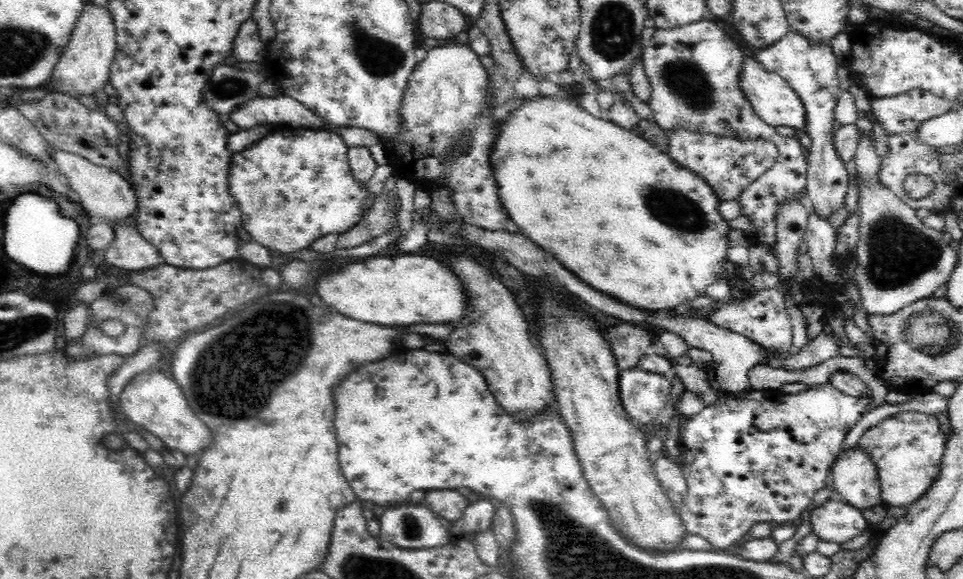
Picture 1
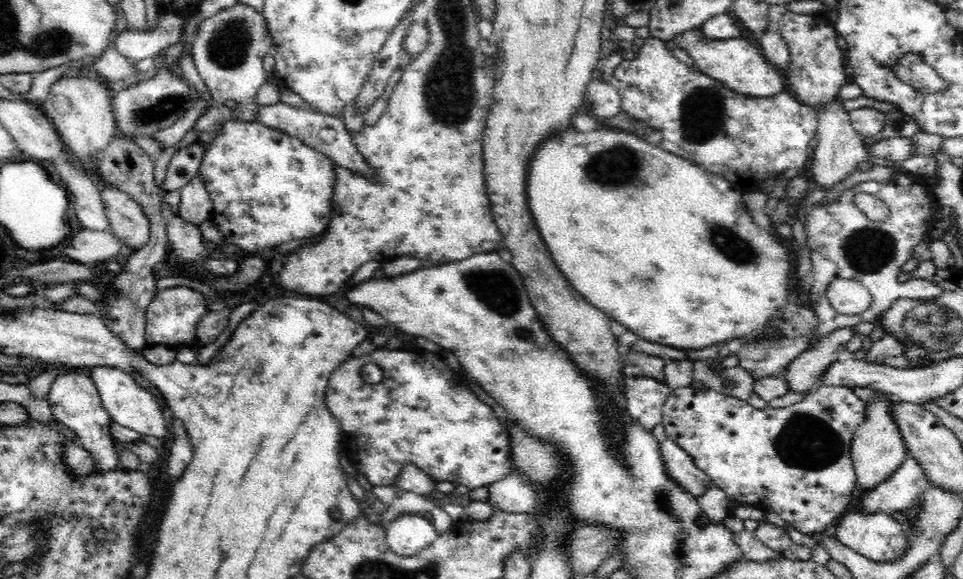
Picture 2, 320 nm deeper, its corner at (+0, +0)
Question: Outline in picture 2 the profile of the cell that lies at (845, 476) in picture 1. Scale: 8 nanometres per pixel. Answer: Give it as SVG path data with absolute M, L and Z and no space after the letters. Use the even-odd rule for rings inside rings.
M878 398L865 403L867 404L866 418L855 430L850 446L850 457L852 457L854 469L856 469L858 489L862 491L874 488L881 482L884 482L902 466L904 458L909 454L906 441L904 441L904 437L900 433L900 427L898 427L896 419L890 413L892 412L894 401Z

